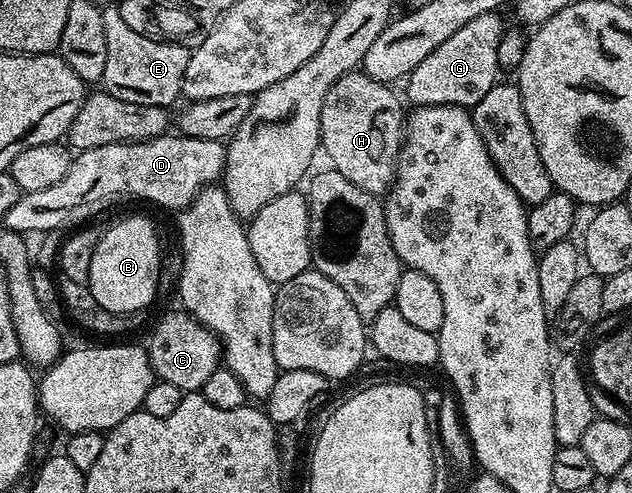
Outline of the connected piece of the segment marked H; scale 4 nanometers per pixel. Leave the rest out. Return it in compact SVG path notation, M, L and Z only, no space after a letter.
M356 70L356 71L353 71L353 72L346 72L346 74L342 78L340 78L340 80L338 82L336 82L335 85L333 85L331 87L331 89L329 90L329 94L325 94L325 102L321 106L321 130L319 131L319 143L321 145L322 155L324 155L324 154L327 155L327 160L328 160L329 163L331 163L331 164L328 164L328 165L330 165L330 167L332 169L334 169L334 171L337 171L340 174L342 174L342 176L344 178L349 178L349 182L353 182L353 186L361 186L361 190L365 190L369 194L373 194L374 196L377 196L377 197L382 197L384 194L391 191L392 185L394 184L395 179L397 177L397 161L398 161L398 158L399 158L399 149L402 145L403 138L404 138L404 135L405 135L405 111L403 112L404 101L401 99L401 96L400 96L401 101L399 101L399 96L398 96L397 93L394 92L393 89L394 89L394 87L392 87L391 84L382 84L380 82L380 80L374 80L373 78L369 78L367 76L366 72L364 72L362 70Z

